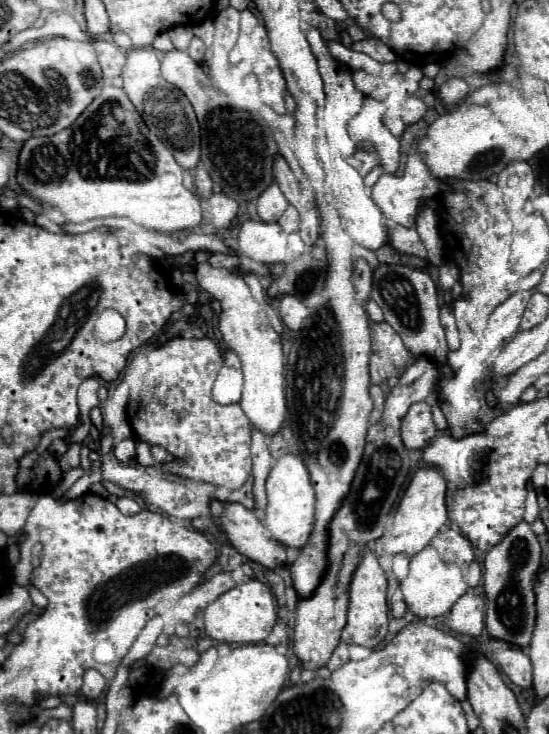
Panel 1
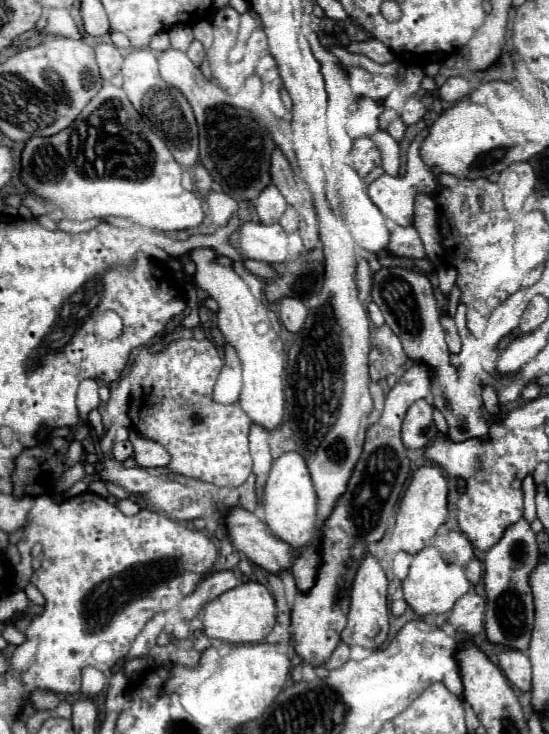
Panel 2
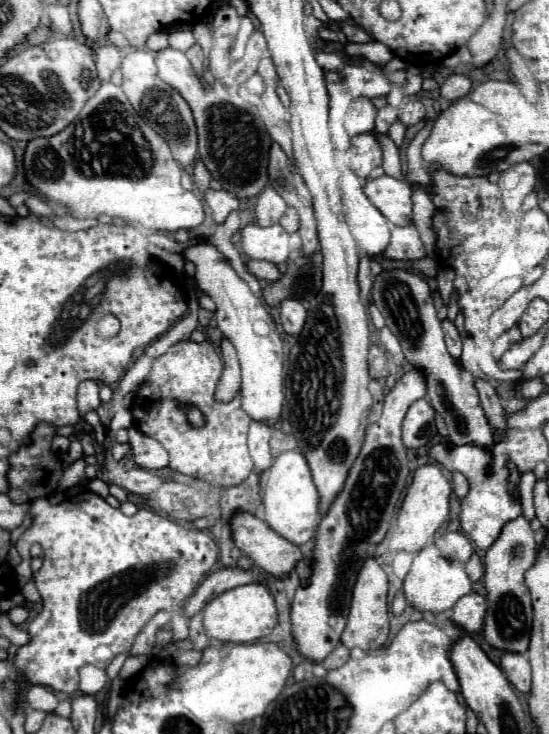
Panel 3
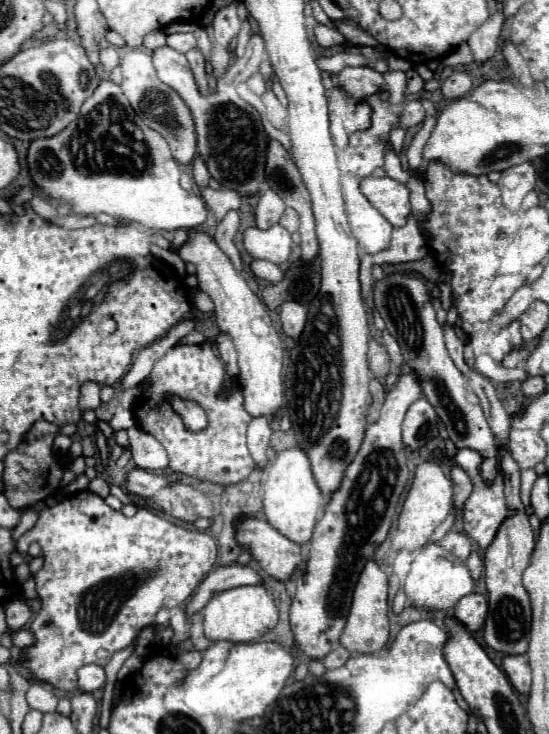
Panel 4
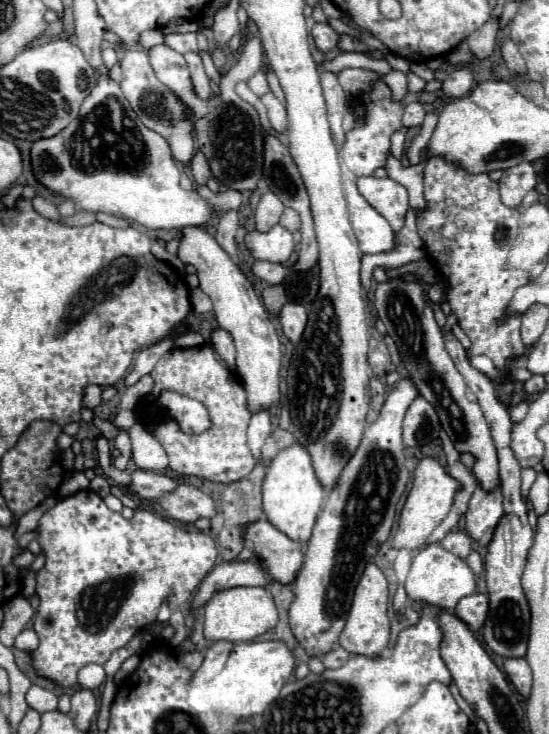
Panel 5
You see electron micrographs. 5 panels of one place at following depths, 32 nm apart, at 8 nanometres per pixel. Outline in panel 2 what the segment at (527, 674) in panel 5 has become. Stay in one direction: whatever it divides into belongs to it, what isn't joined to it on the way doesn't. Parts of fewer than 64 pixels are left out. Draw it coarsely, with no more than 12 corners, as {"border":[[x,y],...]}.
{"border":[[504,650],[498,666],[522,692],[530,690],[530,660]]}

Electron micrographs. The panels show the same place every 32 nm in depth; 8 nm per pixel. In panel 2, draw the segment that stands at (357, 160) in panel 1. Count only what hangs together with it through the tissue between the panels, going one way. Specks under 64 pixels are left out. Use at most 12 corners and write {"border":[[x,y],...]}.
{"border":[[356,138],[346,164],[360,178],[380,166],[372,138]]}

